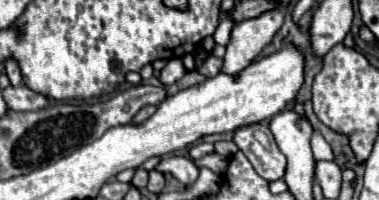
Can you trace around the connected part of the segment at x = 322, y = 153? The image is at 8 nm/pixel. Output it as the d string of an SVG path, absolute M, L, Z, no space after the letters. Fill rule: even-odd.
M314 131L314 135L312 135L312 151L314 151L316 161L322 161L322 159L334 161L332 147L330 147L330 145L324 141L324 137L320 135L320 131Z

